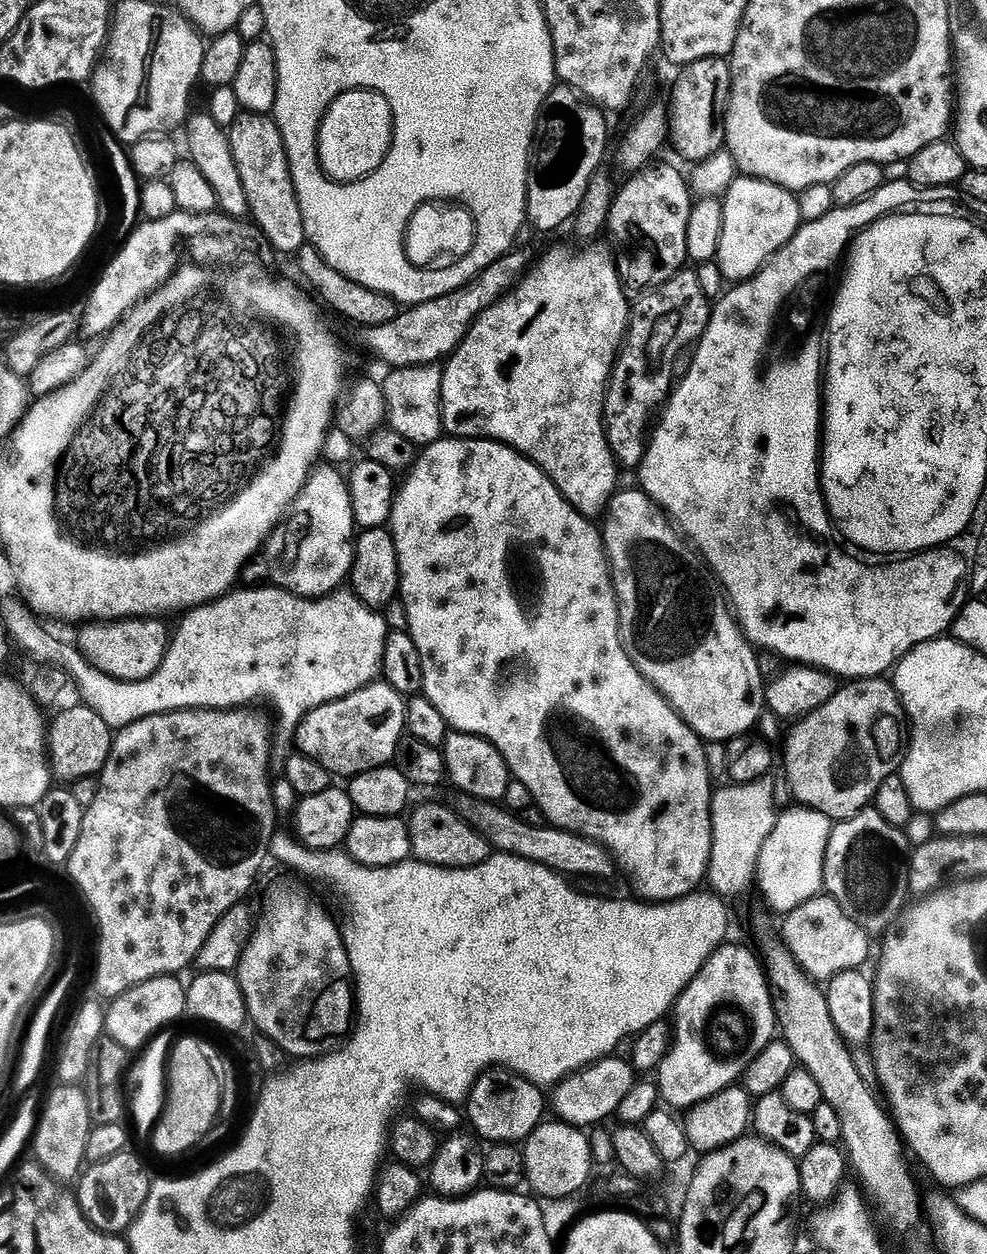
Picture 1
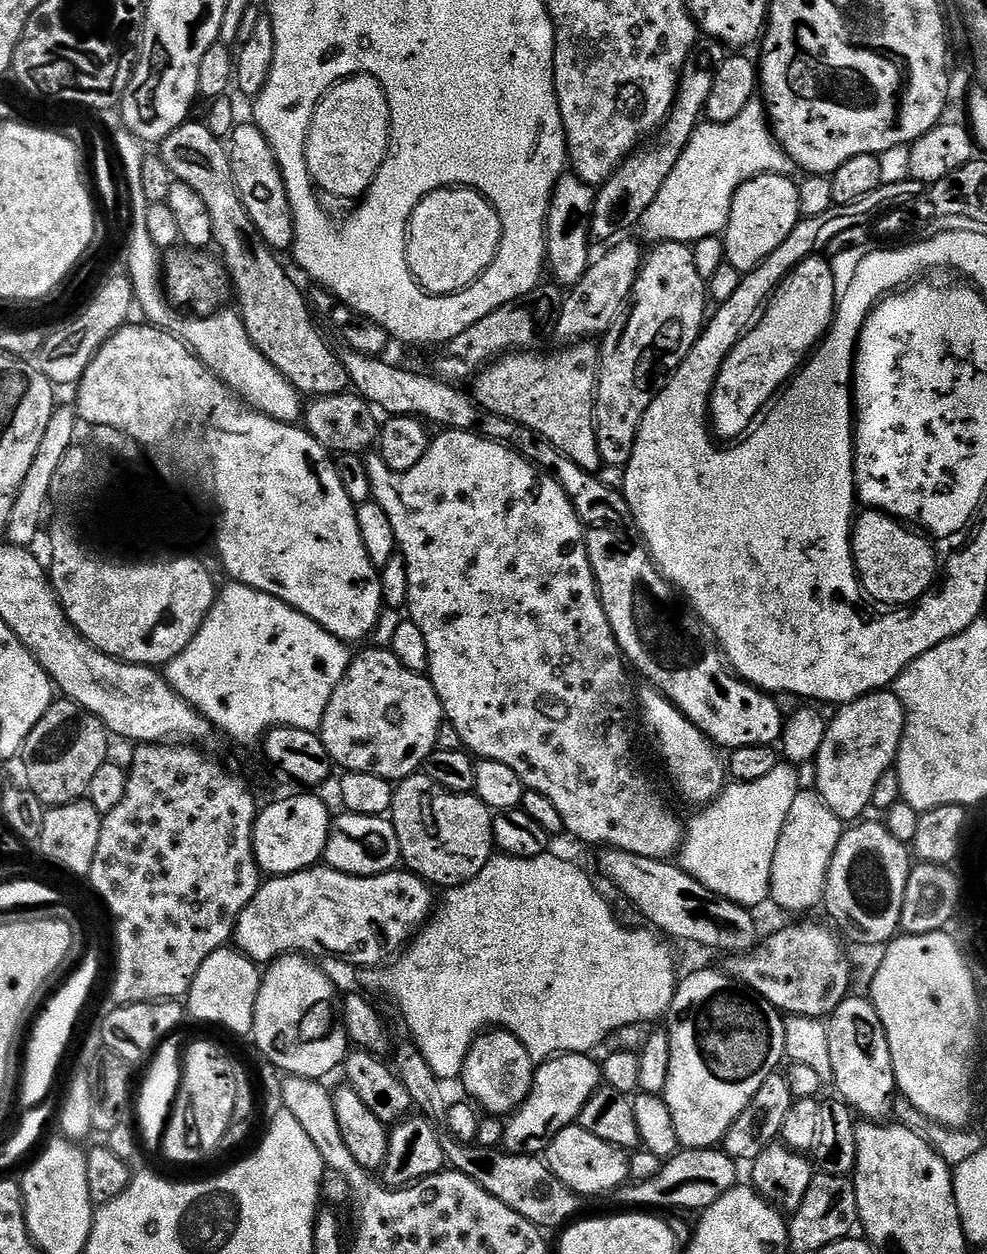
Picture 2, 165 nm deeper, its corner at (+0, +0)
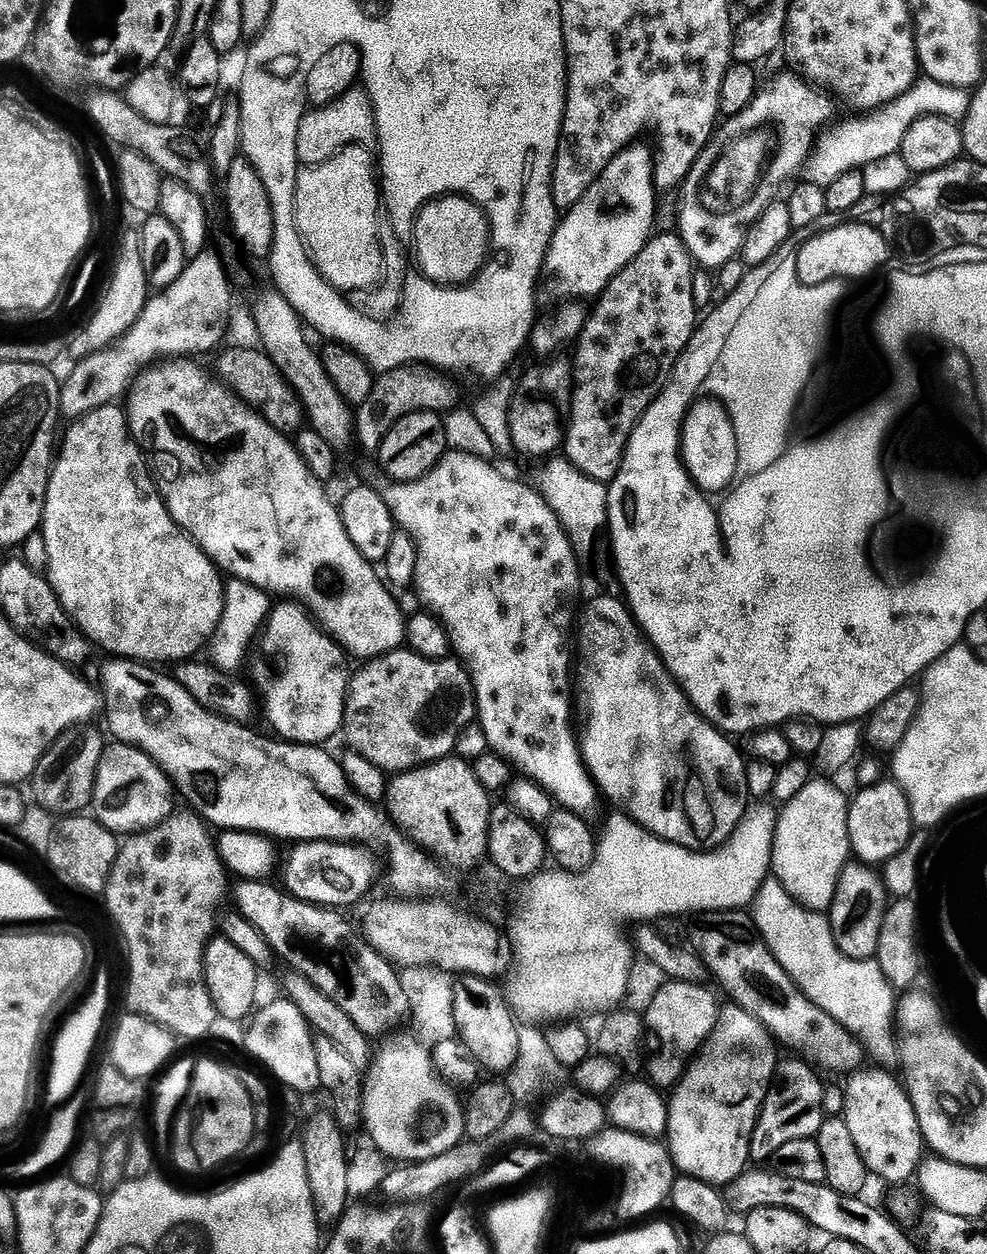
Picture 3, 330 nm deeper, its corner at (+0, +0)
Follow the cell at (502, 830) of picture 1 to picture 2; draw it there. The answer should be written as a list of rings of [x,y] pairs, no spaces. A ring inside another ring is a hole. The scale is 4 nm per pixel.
[[[605,847],[600,856],[600,872],[665,937],[701,944],[719,954],[747,954],[756,947],[753,913],[742,905],[716,896],[702,882],[685,872],[676,862],[642,858],[621,848]]]

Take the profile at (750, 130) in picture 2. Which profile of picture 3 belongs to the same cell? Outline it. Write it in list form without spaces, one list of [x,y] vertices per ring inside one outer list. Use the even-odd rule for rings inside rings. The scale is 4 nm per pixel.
[[[921,79],[899,99],[877,109],[873,116],[852,116],[850,120],[823,129],[803,167],[803,179],[826,189],[850,171],[862,170],[876,160],[899,153],[905,136],[918,117],[940,116],[960,122],[968,116],[970,107],[971,95],[965,89]]]

